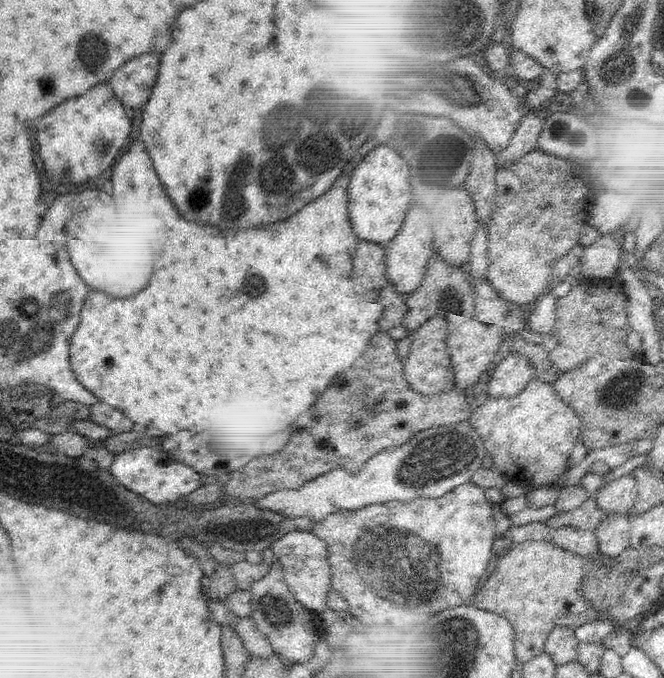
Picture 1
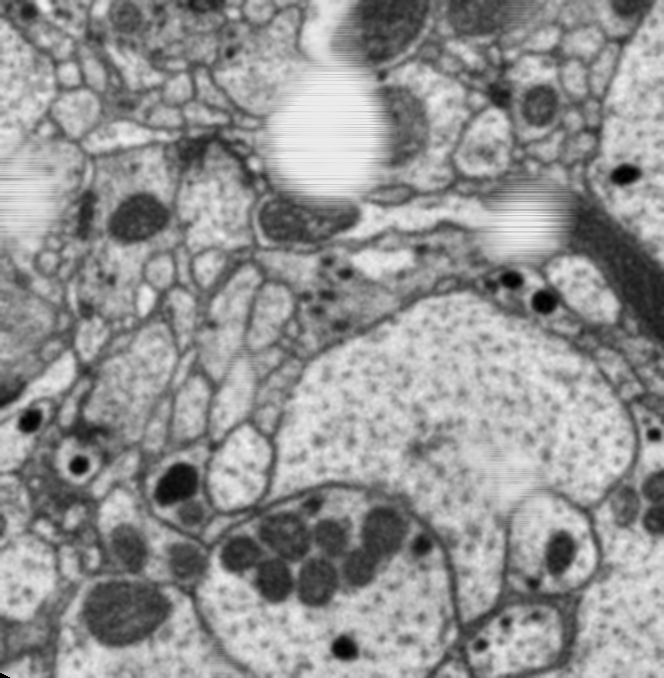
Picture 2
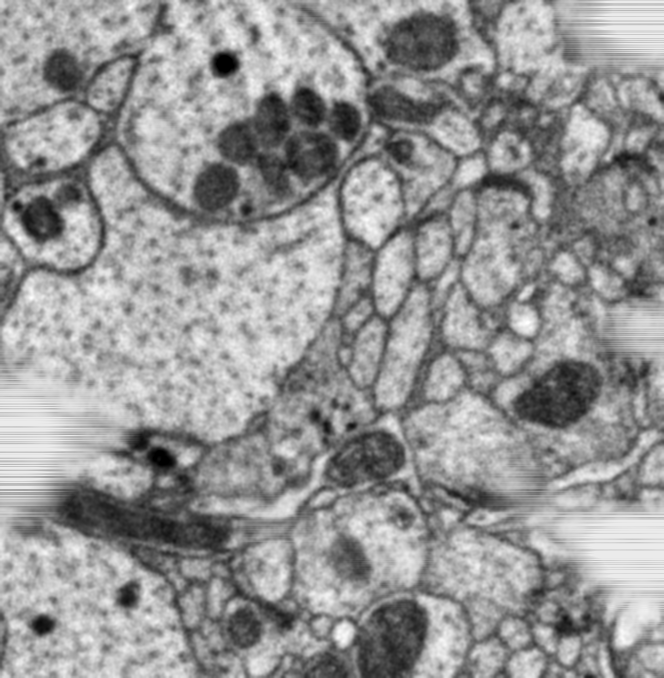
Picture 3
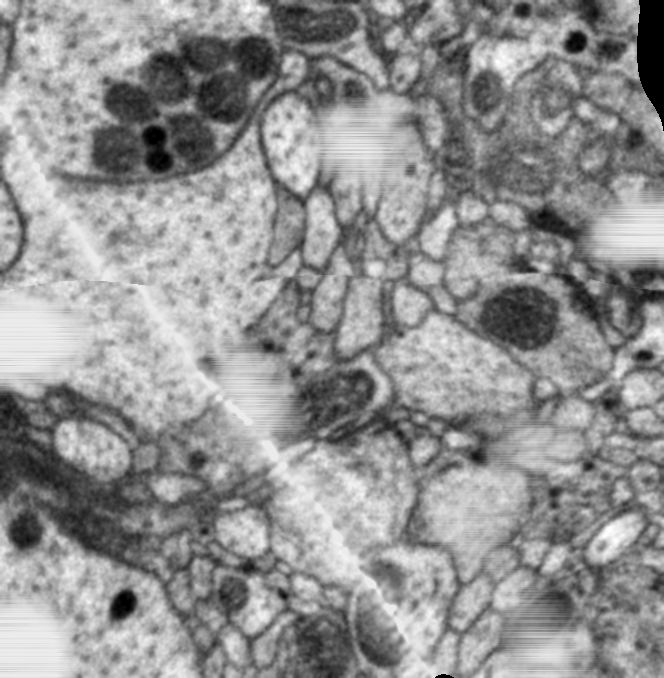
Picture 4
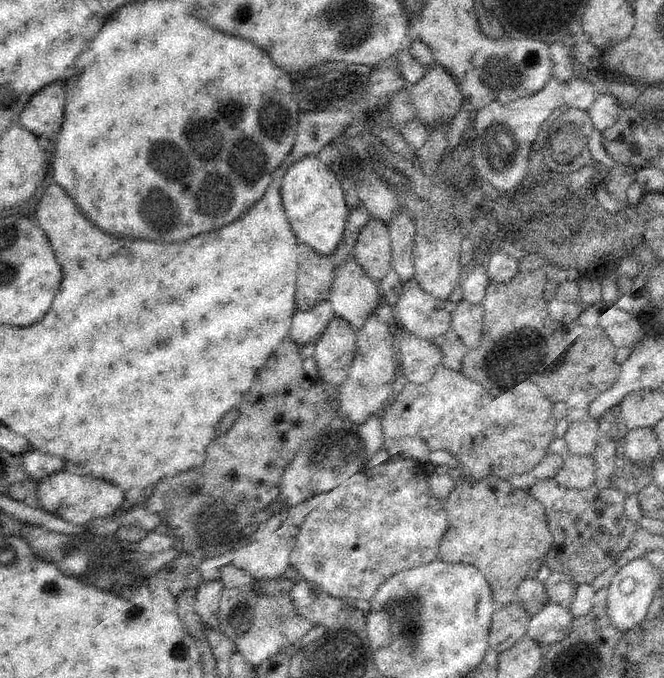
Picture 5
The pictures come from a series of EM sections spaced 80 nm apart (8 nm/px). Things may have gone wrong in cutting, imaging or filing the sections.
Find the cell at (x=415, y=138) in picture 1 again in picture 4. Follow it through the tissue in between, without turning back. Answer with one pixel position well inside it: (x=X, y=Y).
(x=343, y=98)

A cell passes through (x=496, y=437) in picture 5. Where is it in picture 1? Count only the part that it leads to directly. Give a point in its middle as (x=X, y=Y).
(x=531, y=436)

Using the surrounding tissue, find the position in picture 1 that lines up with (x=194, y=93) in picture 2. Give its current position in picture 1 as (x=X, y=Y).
(x=598, y=539)

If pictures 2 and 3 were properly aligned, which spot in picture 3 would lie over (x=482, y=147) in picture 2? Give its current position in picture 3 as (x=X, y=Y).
(x=271, y=564)

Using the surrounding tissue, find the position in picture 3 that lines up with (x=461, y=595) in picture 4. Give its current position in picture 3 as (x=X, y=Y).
(x=478, y=651)

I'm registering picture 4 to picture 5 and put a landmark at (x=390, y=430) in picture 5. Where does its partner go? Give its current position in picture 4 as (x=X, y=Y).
(x=386, y=377)

